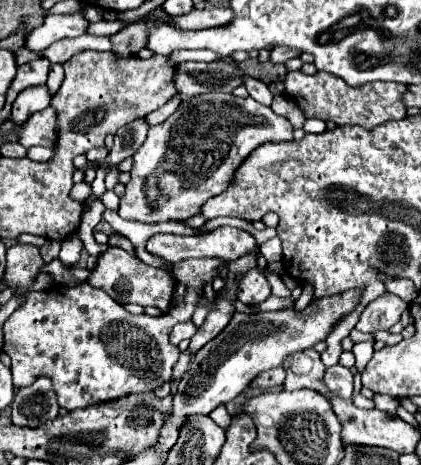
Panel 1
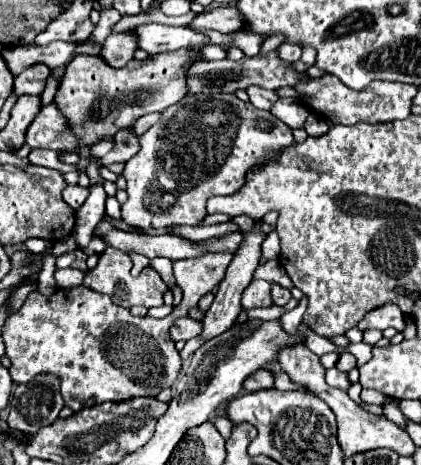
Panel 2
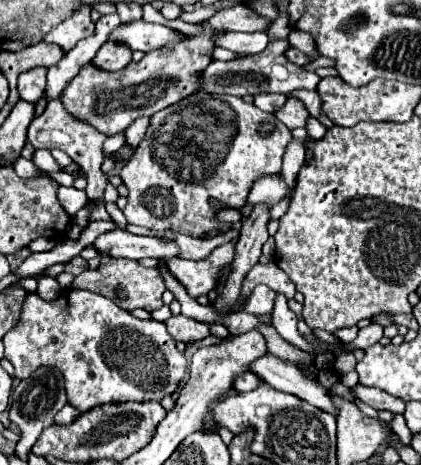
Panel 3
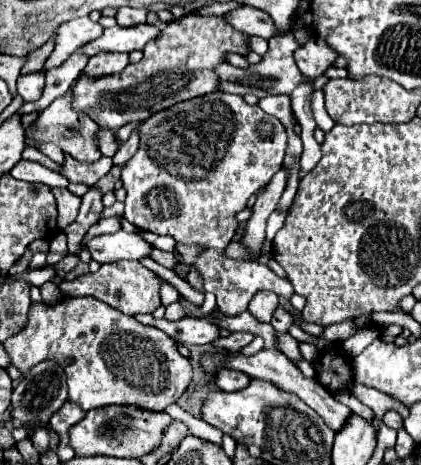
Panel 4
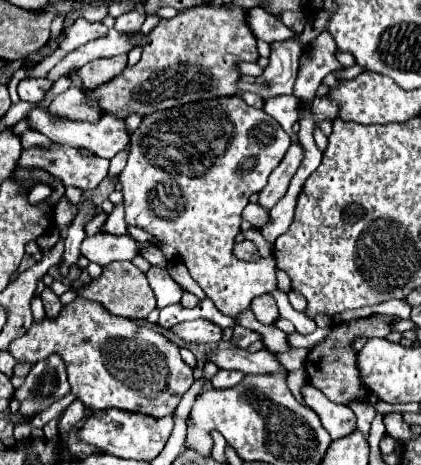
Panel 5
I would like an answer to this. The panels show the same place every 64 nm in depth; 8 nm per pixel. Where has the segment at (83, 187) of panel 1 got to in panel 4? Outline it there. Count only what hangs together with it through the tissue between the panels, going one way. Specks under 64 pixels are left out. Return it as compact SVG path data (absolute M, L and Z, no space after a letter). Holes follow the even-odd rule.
M58 188L58 192L54 192L54 196L56 196L56 204L58 204L58 226L60 226L60 230L64 230L66 224L78 216L82 198L72 194L68 188Z

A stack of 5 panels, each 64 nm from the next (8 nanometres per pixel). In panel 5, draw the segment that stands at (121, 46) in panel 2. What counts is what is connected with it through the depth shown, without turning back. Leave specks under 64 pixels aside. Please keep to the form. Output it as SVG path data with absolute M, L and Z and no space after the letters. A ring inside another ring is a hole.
M112 56L112 58L98 58L88 62L84 68L78 70L78 76L82 78L84 86L96 88L114 76L118 76L126 68L126 56Z

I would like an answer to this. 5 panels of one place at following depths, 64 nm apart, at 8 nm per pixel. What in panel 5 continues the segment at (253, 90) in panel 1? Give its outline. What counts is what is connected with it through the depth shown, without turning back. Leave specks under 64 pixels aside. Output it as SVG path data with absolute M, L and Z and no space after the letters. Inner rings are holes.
M274 96L264 100L264 112L268 112L270 116L274 116L280 126L288 132L288 136L292 138L292 126L294 122L300 120L298 116L298 100L294 96Z

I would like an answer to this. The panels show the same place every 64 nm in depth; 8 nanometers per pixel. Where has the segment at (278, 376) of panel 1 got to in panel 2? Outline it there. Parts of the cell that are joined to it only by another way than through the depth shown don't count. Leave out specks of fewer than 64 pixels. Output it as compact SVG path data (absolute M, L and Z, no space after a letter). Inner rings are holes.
M260 370L260 372L254 372L246 382L244 382L244 388L248 392L256 392L256 390L264 390L264 388L272 388L274 386L274 372L268 372L268 370Z

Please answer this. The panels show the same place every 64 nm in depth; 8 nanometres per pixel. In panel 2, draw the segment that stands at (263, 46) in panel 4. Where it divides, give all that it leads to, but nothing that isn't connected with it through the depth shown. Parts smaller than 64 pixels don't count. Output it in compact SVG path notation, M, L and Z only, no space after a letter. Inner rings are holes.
M187 25L187 28L194 30L195 32L202 32L208 34L212 40L213 45L225 45L240 48L246 56L256 56L260 52L260 46L266 38L260 36L260 34L252 34L252 32L238 31L230 34L222 34L215 30L196 30L192 26Z

